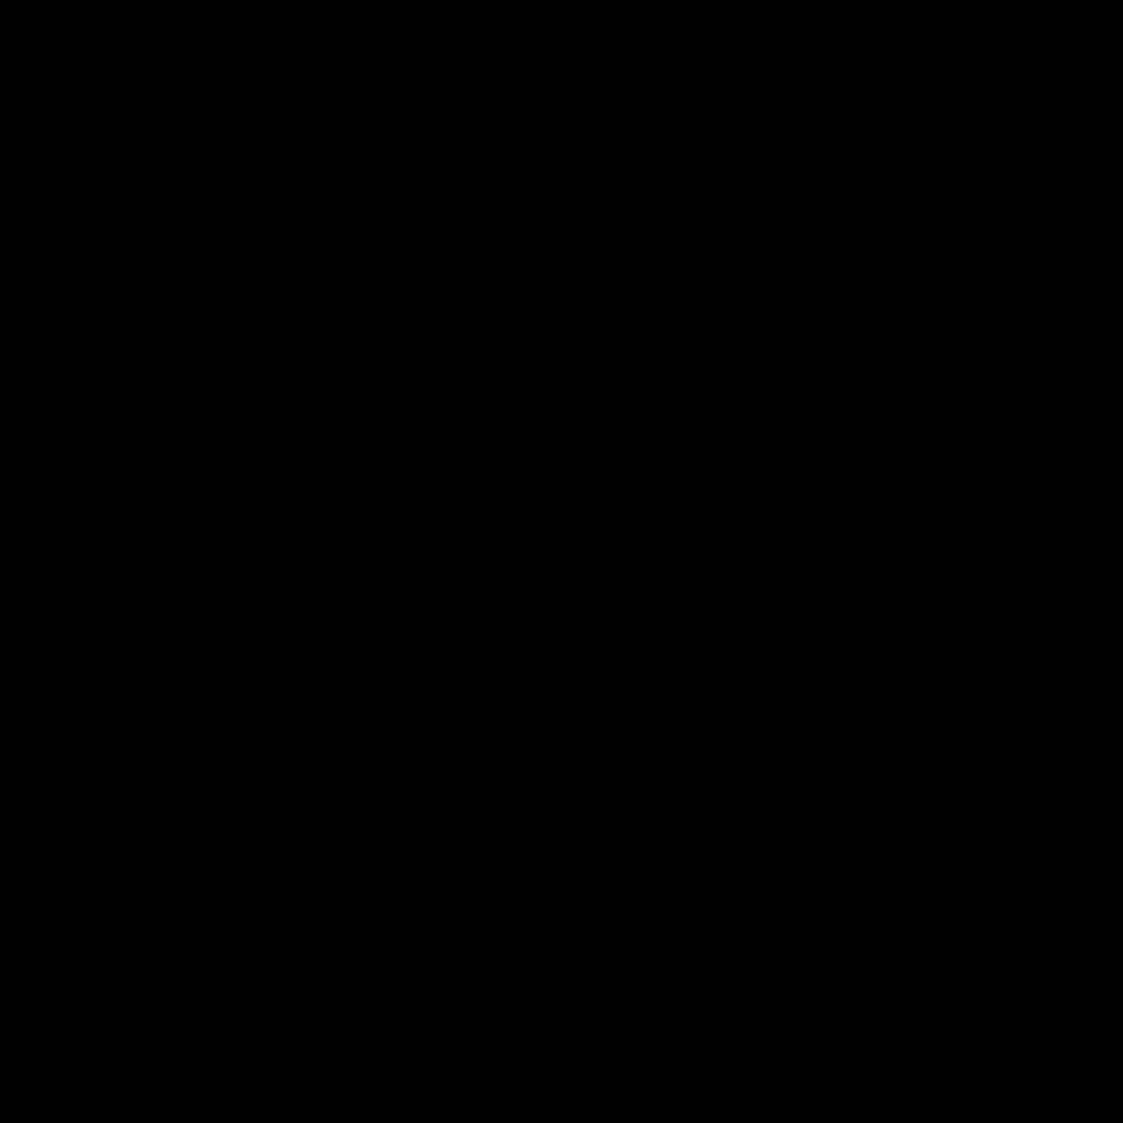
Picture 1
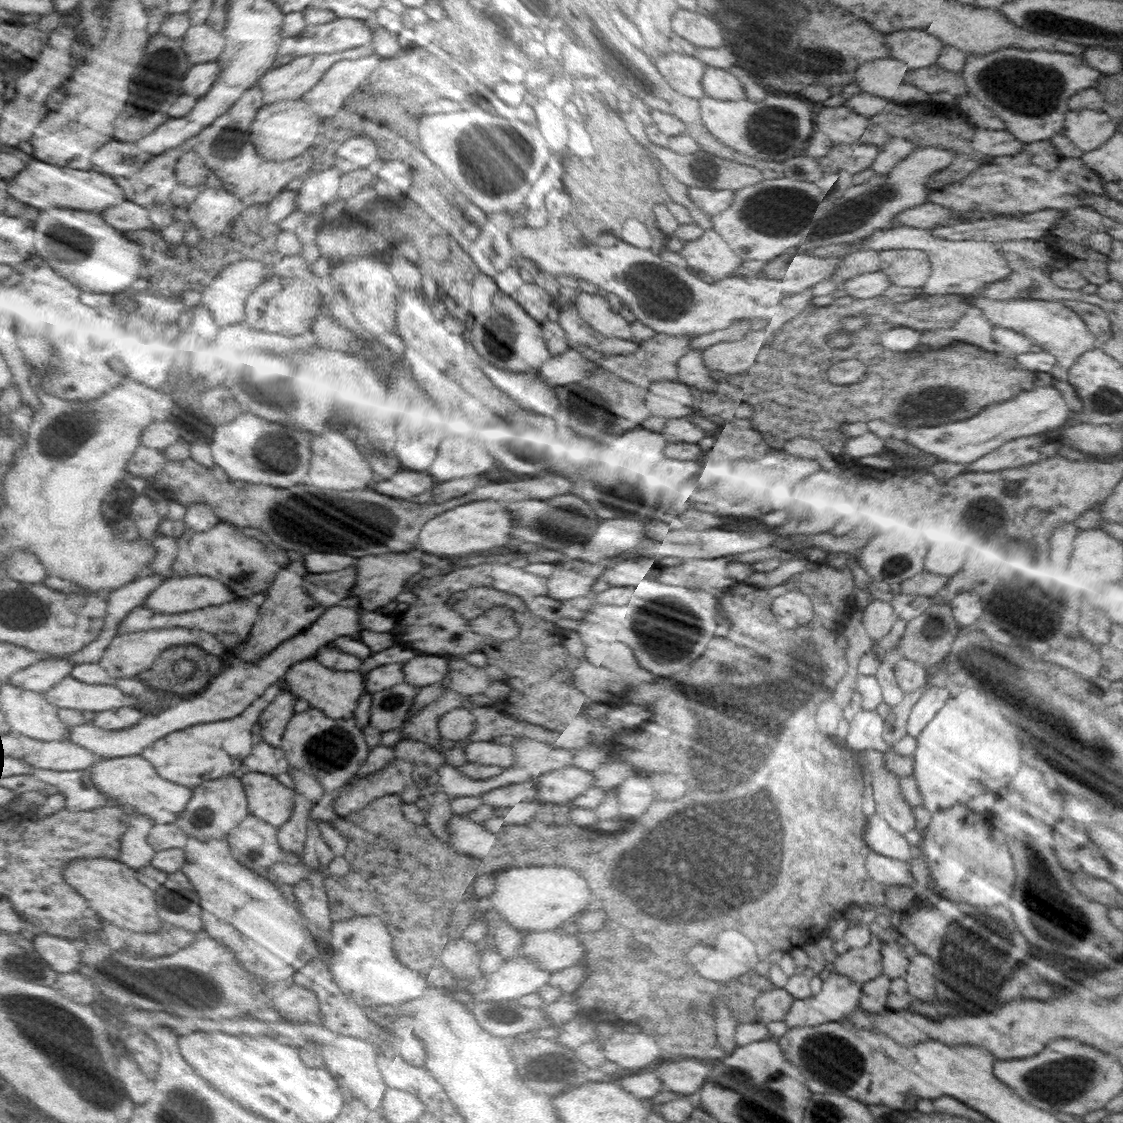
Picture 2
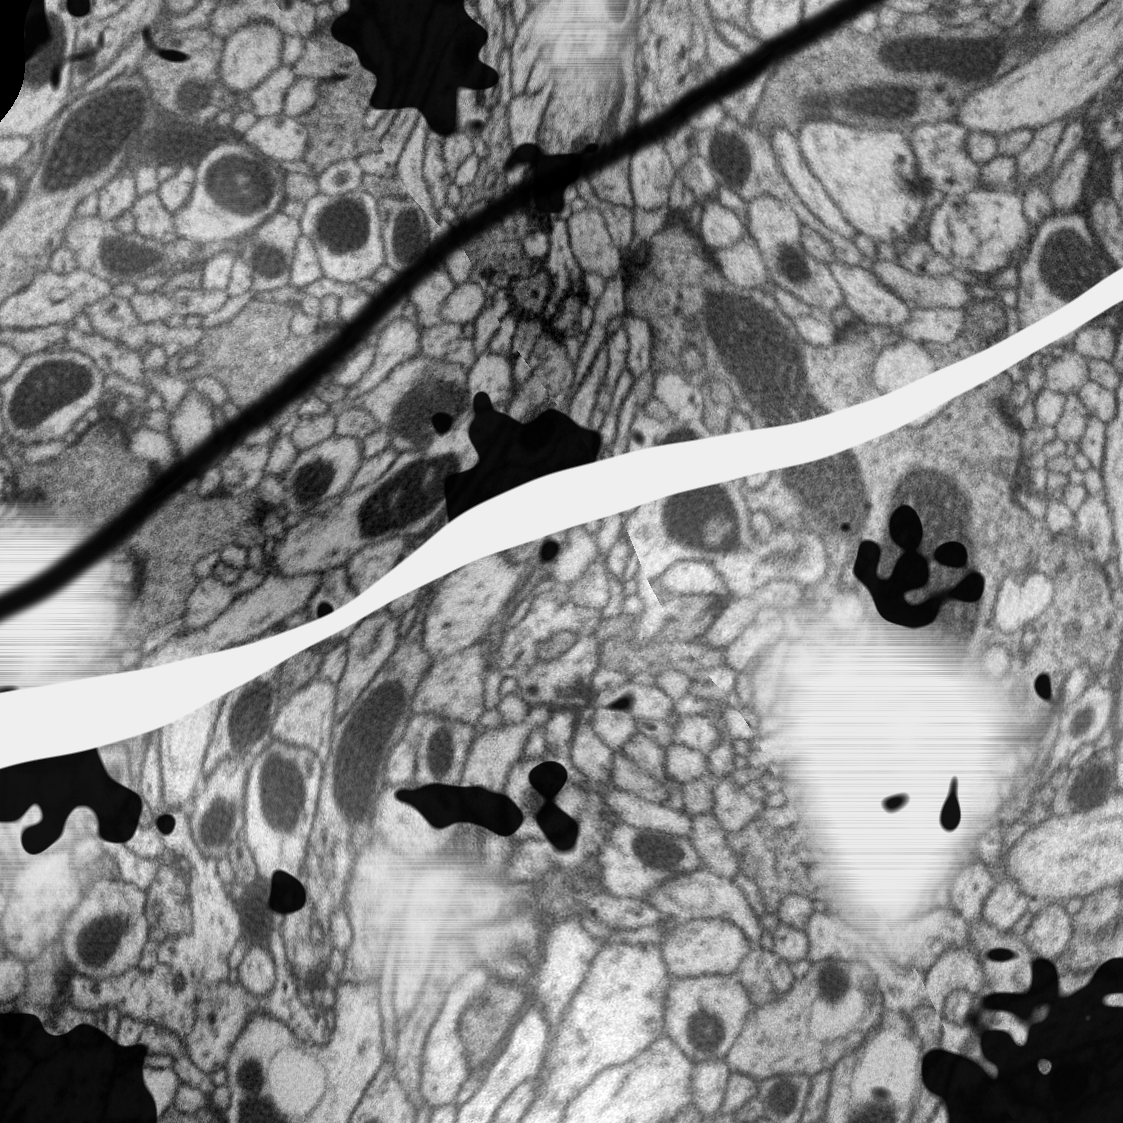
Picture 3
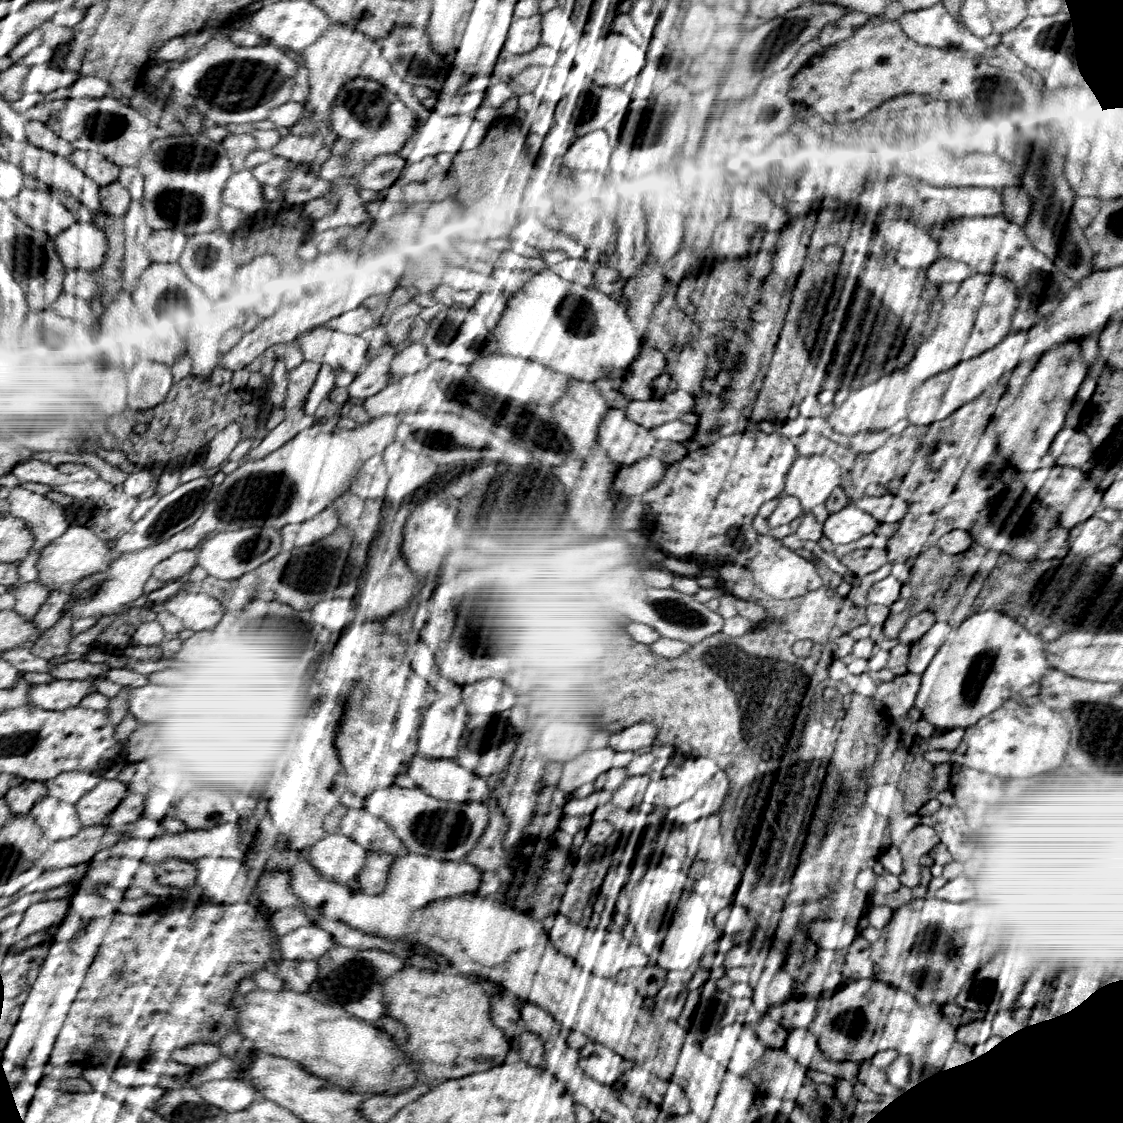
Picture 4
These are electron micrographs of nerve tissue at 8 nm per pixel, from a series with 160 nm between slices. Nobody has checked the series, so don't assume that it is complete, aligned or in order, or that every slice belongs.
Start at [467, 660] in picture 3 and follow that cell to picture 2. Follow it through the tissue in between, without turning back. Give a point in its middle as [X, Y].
[381, 577]

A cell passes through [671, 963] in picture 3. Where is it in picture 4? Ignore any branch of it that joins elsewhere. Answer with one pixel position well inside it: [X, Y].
[418, 881]

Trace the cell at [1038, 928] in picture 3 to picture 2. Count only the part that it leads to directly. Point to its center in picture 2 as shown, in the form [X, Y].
[401, 1108]

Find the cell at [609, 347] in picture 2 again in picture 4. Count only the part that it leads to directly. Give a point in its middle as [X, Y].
[462, 279]

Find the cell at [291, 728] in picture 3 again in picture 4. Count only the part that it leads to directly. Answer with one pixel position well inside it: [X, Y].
[324, 524]

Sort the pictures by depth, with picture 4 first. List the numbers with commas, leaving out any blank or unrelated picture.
4, 2, 3

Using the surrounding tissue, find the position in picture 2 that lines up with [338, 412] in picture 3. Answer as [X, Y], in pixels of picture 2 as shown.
[559, 326]

